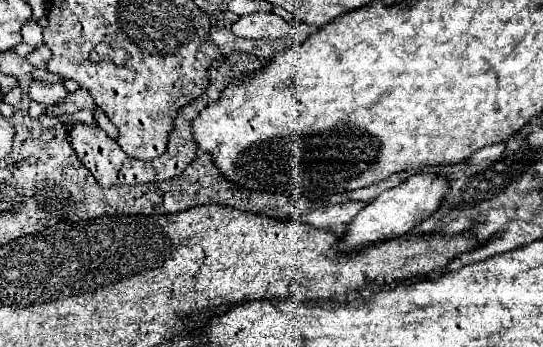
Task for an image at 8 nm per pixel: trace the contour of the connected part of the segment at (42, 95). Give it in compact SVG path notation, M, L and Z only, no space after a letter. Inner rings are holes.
M30 81L28 85L28 93L26 93L32 101L38 101L38 103L44 103L44 105L50 105L50 103L58 103L62 101L68 91L64 89L64 85L60 83L48 83L48 81Z

